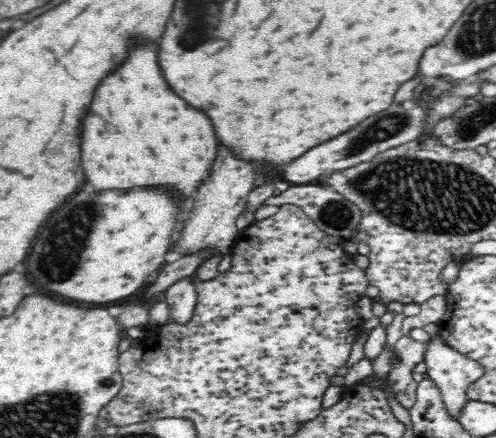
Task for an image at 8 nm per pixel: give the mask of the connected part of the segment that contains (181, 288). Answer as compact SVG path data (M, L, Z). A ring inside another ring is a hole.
M182 276L171 283L165 291L165 300L170 305L170 316L178 322L187 322L196 305L197 291L194 276Z

